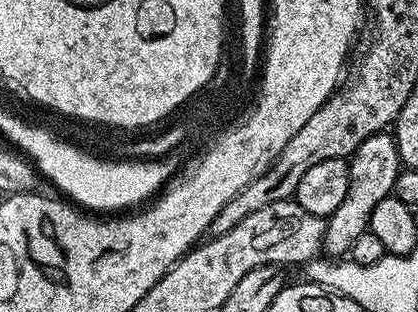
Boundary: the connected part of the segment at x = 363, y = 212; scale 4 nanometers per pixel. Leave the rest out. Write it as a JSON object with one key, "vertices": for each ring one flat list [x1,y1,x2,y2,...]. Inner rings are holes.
{"vertices":[[380,133,369,137,355,150,349,162,349,189,345,192,345,201,341,201,341,205,337,205,337,209,327,219,323,238,323,251,331,257,343,257,350,252,357,237,369,230,373,209,377,209,377,205,381,205,381,201,388,199,394,192,401,170,394,134]]}

